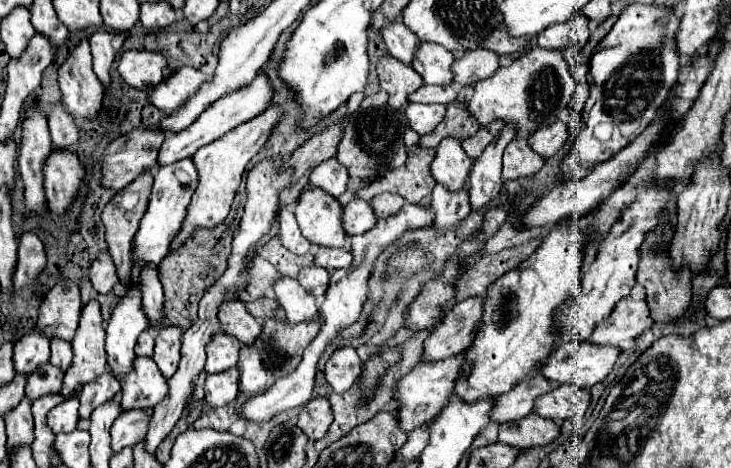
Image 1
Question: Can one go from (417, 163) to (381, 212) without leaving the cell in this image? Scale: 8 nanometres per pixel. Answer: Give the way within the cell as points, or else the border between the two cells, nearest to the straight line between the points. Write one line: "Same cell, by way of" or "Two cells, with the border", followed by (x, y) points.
Two cells, with the border (369, 201), (369, 199), (372, 199), (374, 196), (383, 193), (392, 193), (399, 194), (402, 198), (404, 198), (405, 202)

